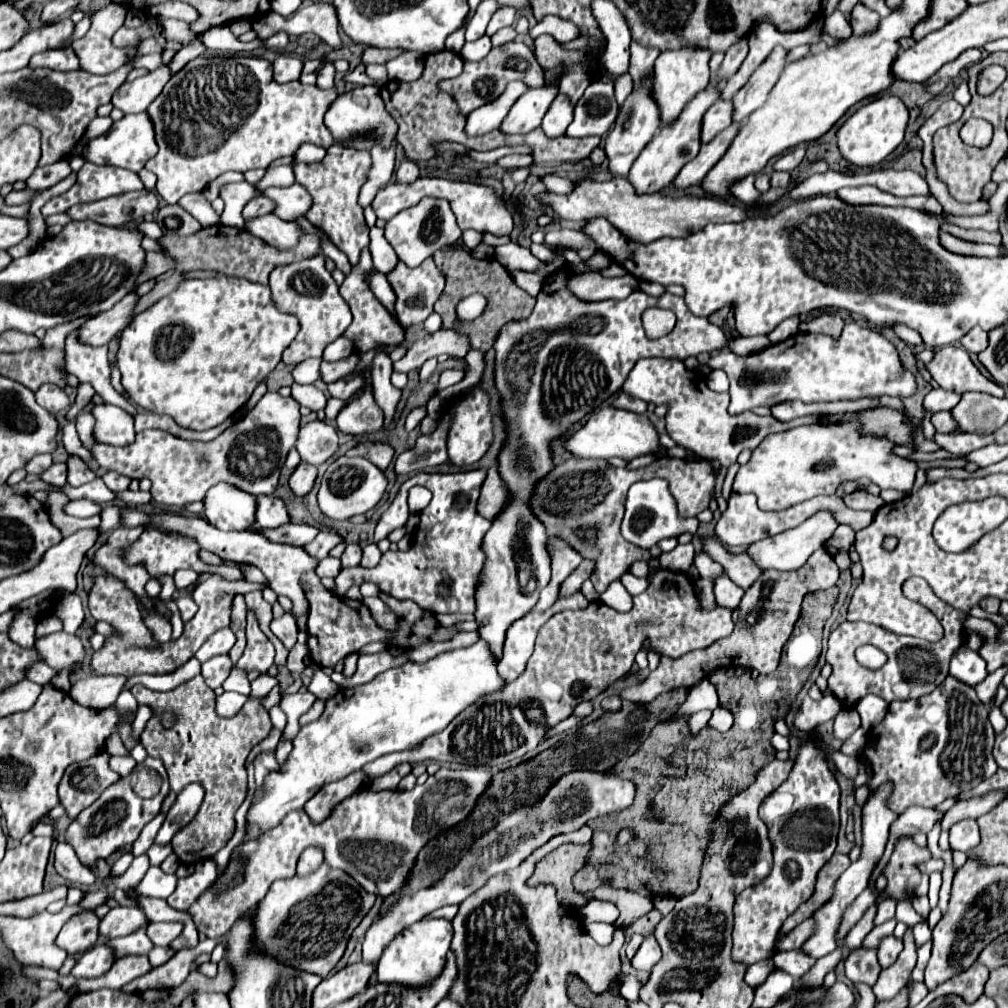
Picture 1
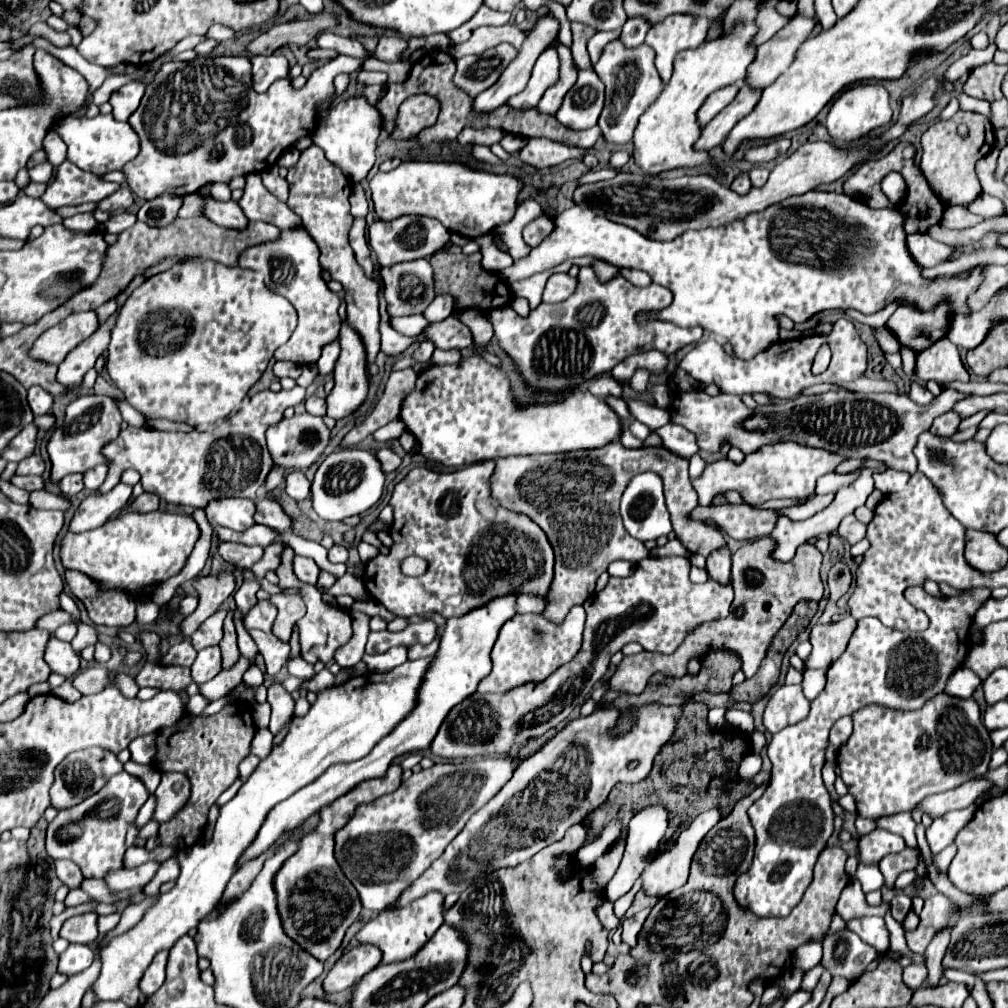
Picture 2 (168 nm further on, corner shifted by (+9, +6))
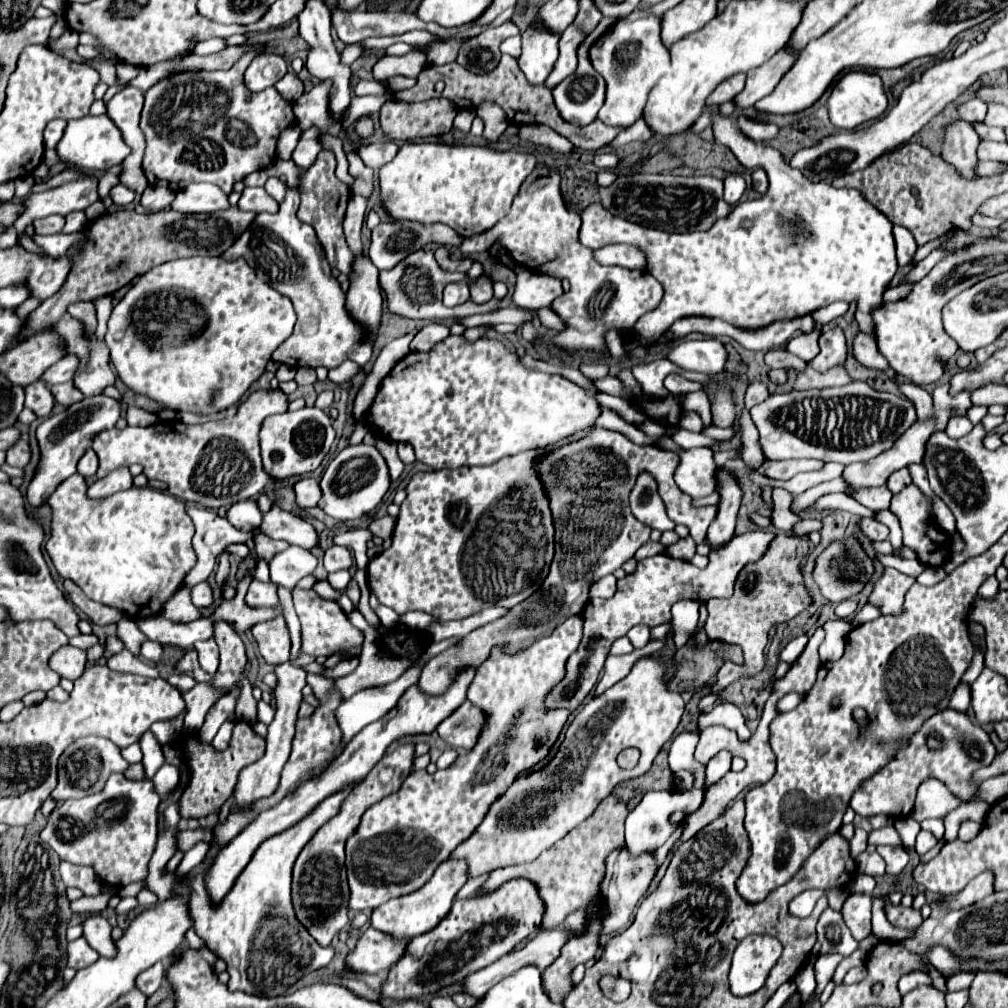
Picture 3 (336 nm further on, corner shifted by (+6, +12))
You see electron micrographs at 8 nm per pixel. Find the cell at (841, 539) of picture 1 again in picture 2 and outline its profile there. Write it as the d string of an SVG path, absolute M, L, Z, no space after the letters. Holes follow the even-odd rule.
M853 514L845 516L837 528L837 534L845 538L849 544L857 544L859 540L865 538L865 524L861 524Z

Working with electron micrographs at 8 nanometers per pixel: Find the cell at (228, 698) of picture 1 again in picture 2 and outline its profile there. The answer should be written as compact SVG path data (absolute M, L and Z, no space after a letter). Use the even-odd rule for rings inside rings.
M195 694L195 696L191 696L191 700L187 704L187 712L189 714L201 714L207 706L209 706L209 700L203 694Z

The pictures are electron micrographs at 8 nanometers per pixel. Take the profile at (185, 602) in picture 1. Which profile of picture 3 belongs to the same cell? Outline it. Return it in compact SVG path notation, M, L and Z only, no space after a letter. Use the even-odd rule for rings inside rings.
M200 582L200 584L196 584L194 588L192 588L192 602L194 602L194 606L198 606L198 608L208 608L208 606L212 606L212 588L210 588L210 584L208 582Z

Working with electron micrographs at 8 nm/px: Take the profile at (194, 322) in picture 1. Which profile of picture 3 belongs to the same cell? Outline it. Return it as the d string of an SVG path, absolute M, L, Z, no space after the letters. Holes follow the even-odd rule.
M196 256L196 258L184 258L184 260L164 262L164 264L156 266L156 268L152 268L148 274L140 276L138 282L132 284L132 288L128 290L128 294L114 306L112 316L108 320L108 332L104 336L104 342L110 348L110 362L116 368L118 378L130 390L134 390L138 394L144 394L144 396L152 398L154 402L164 402L172 410L192 412L192 414L214 414L218 410L224 410L228 406L238 404L238 400L250 388L250 384L256 382L262 376L264 366L270 360L272 352L292 334L294 322L296 322L296 312L292 308L292 302L286 296L282 296L280 292L272 290L266 282L258 280L256 274L254 274L254 270L244 260L238 258L234 262L228 262L224 258L202 258L202 256Z

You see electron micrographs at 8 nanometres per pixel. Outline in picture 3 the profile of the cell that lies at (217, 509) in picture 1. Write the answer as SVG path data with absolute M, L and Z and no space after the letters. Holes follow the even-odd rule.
M248 500L248 502L238 502L236 506L232 506L228 510L228 516L226 516L238 530L244 530L244 532L250 532L250 530L256 530L260 528L262 524L262 512L258 510L256 502Z

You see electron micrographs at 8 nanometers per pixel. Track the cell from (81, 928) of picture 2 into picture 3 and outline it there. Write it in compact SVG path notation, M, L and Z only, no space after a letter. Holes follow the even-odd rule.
M94 914L84 922L84 938L104 958L114 958L116 944L112 940L112 926L102 916Z

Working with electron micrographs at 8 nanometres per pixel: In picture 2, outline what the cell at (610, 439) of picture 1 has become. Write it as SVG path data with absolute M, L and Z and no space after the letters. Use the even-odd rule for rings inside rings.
M479 356L461 358L453 366L433 366L419 374L415 390L405 398L399 418L417 442L427 460L441 462L443 466L463 466L479 460L495 460L517 454L551 454L551 452L573 452L601 448L621 438L623 426L615 410L597 396L589 394L585 386L577 386L573 392L565 392L559 402L533 404L529 408L517 408L509 390L509 380L499 368L491 366Z

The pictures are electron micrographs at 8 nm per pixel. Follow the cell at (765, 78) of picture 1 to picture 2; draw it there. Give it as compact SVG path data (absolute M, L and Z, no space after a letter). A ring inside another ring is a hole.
M795 16L771 40L759 44L743 84L753 90L765 90L769 84L773 84L779 74L793 62L797 48L809 38L813 26L815 18Z

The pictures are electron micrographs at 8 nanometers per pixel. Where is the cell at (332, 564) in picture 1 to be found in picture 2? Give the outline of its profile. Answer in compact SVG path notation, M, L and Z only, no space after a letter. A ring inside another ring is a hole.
M295 556L295 560L293 560L293 570L295 570L297 578L303 580L303 582L309 582L309 584L315 584L315 582L317 582L319 566L315 564L315 560L305 558L305 556Z

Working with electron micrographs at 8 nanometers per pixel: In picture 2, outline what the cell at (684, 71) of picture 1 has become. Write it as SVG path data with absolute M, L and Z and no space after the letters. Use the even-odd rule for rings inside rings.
M673 14L661 24L651 26L645 44L657 54L655 66L663 84L669 84L675 56L689 48L699 48L709 34L709 22L689 14Z

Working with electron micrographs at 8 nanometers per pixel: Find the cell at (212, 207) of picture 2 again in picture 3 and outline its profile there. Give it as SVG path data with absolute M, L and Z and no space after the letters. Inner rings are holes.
M198 182L188 184L184 190L176 192L176 198L172 202L172 210L182 214L198 214L198 212L216 212L230 208L228 196L212 184Z

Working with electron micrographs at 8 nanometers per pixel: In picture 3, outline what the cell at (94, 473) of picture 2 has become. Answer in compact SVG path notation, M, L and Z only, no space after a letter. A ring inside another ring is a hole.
M88 448L86 452L84 452L84 456L80 458L80 462L78 462L78 472L84 476L84 478L88 478L88 476L94 476L96 474L96 452L92 450L92 448Z

